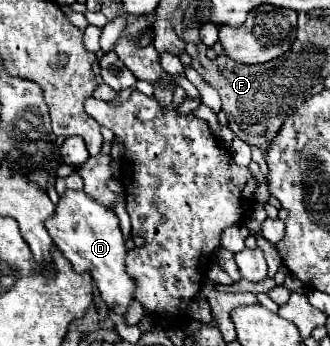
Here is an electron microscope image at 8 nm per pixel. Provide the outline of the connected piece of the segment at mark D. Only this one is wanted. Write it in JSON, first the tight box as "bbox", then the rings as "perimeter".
{"bbox":[46,189,138,315],"perimeter":[[[66,189],[66,193],[60,197],[60,203],[56,207],[54,217],[46,221],[46,229],[50,237],[54,239],[56,247],[64,253],[64,257],[74,265],[74,269],[90,271],[104,303],[114,311],[124,315],[134,301],[134,293],[138,289],[138,283],[132,275],[126,271],[126,241],[118,227],[118,217],[112,209],[106,209],[104,205],[90,199],[84,191],[72,191]]]}

